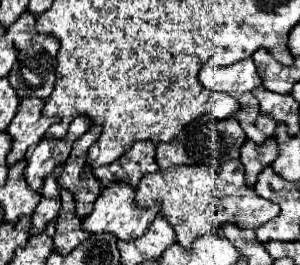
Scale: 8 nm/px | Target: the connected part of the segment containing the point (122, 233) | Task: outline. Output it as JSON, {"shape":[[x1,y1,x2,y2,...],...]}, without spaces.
{"shape":[[114,184,110,192,102,192,94,202,90,216,82,220,82,230,90,234,114,234,118,240,134,240,146,232,158,214,158,208,136,208,134,188]]}

